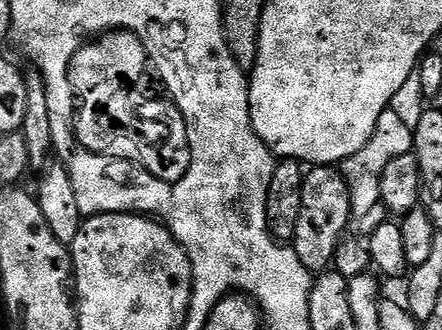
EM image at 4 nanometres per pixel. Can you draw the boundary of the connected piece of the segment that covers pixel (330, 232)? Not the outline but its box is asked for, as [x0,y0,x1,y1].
[293,165,352,275]

